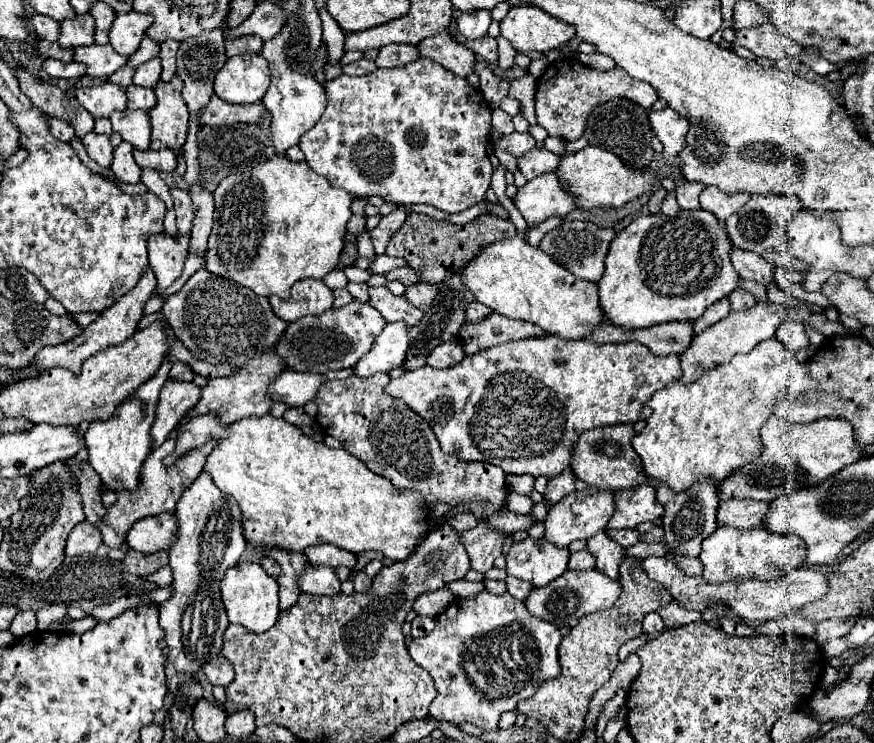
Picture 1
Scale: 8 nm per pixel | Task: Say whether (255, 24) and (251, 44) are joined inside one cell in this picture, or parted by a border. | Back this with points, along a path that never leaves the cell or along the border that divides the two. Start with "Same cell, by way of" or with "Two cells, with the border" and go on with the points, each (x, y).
Two cells, with the border (224, 39), (237, 39), (241, 36), (257, 35), (260, 36), (264, 41)

